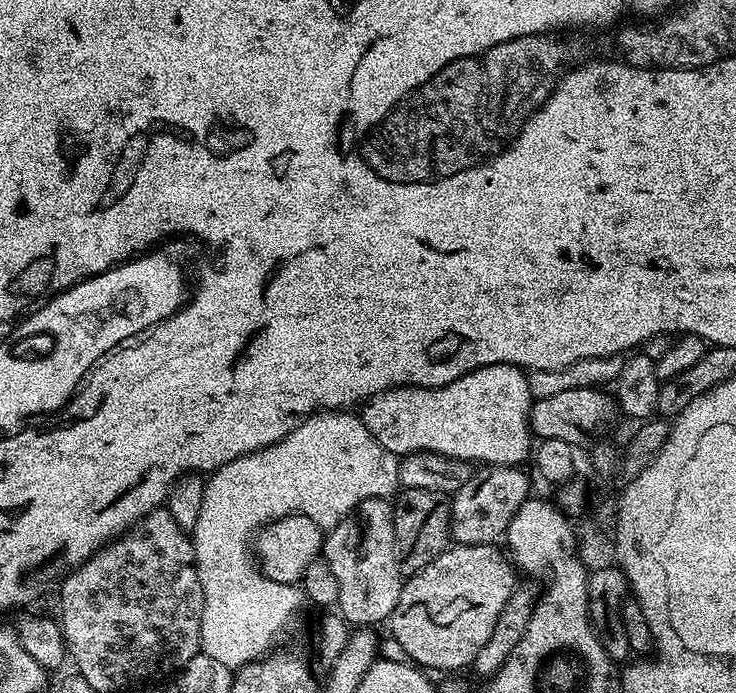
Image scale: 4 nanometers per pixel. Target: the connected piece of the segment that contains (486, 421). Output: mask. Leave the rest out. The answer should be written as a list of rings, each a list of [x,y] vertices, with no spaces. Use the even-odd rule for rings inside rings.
[[[513,364],[482,366],[446,386],[437,388],[409,388],[397,386],[371,396],[363,405],[364,424],[398,458],[417,454],[443,456],[449,460],[471,462],[476,466],[494,464],[523,465],[534,448],[534,433],[528,423],[533,396],[528,384],[529,373]]]

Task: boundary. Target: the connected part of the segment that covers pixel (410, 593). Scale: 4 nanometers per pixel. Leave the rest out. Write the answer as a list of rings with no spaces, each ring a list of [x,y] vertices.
[[[456,544],[445,548],[434,562],[422,566],[422,570],[404,580],[398,606],[394,606],[390,617],[397,646],[413,665],[424,670],[433,668],[436,672],[456,672],[459,668],[467,669],[474,662],[478,650],[490,642],[498,614],[502,614],[502,606],[506,606],[513,588],[517,587],[516,576],[517,569],[505,549],[496,544]]]

